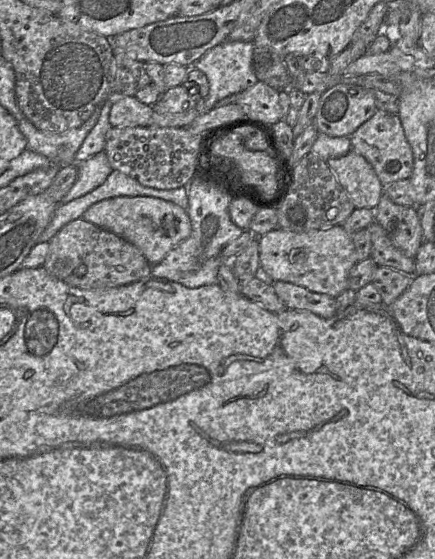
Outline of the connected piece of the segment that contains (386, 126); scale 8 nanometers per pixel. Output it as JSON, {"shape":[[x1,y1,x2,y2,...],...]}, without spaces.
{"shape":[[378,110,350,136,351,150,363,156,375,170,382,185,410,178,414,167,414,156,398,114]]}

